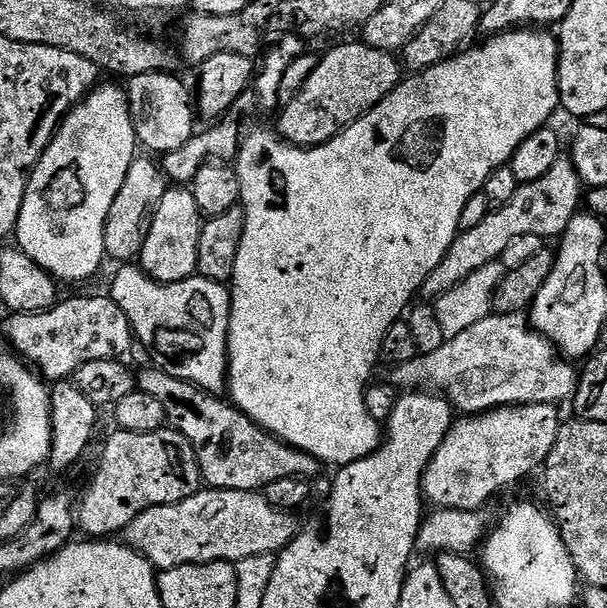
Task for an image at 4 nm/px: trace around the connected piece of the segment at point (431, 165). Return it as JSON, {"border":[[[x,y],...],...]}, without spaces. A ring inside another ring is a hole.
{"border":[[[511,28],[505,34],[487,37],[485,41],[483,46],[471,45],[453,58],[447,58],[399,82],[394,91],[382,98],[380,104],[376,104],[376,108],[369,110],[363,118],[357,118],[323,146],[291,146],[289,142],[281,141],[273,129],[254,130],[243,137],[236,169],[242,193],[240,205],[246,210],[246,231],[244,240],[240,240],[240,253],[236,256],[236,272],[230,296],[230,331],[226,345],[228,394],[233,405],[248,415],[257,426],[281,442],[308,452],[319,463],[326,465],[327,462],[333,468],[351,466],[356,460],[364,460],[378,451],[384,430],[376,420],[372,420],[372,416],[368,416],[364,396],[373,379],[370,377],[374,374],[374,365],[379,365],[382,357],[382,341],[388,328],[392,328],[392,324],[396,324],[407,313],[408,307],[421,291],[424,280],[428,280],[436,264],[444,260],[448,248],[460,233],[460,212],[464,212],[464,204],[468,204],[472,196],[482,193],[488,176],[492,176],[496,168],[507,165],[516,148],[520,148],[520,144],[528,140],[532,132],[543,129],[549,123],[546,121],[554,113],[559,113],[558,40],[553,33],[542,28]]]}

